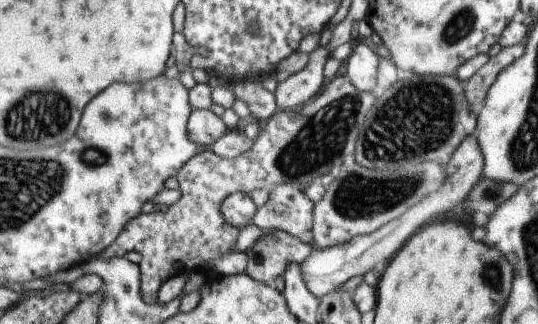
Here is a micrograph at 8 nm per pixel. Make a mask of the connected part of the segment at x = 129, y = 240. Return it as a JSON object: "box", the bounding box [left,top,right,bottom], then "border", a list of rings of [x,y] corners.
{"box":[100,75,375,304],"border":[[[335,75],[320,91],[295,110],[274,111],[264,124],[259,134],[253,139],[251,148],[235,158],[222,159],[208,149],[195,153],[175,173],[178,182],[179,199],[169,205],[164,212],[140,213],[127,221],[116,235],[116,239],[106,249],[100,251],[100,260],[124,257],[128,252],[139,255],[139,292],[141,300],[147,304],[155,303],[155,295],[160,284],[171,276],[200,271],[207,264],[213,267],[212,276],[229,276],[245,271],[247,254],[235,244],[239,228],[229,226],[221,216],[219,207],[224,196],[232,192],[249,194],[253,189],[270,189],[276,184],[292,184],[306,189],[313,179],[330,173],[334,167],[341,167],[342,157],[352,155],[356,138],[366,114],[375,99],[372,92],[358,91],[346,75]]]}

